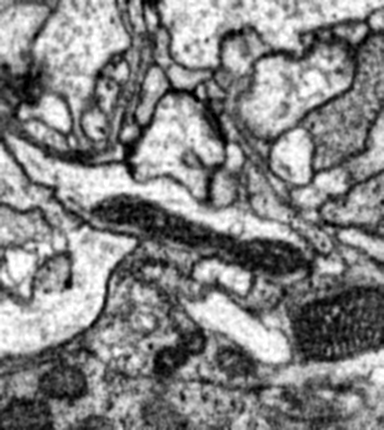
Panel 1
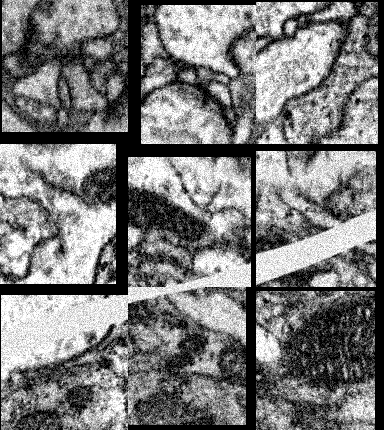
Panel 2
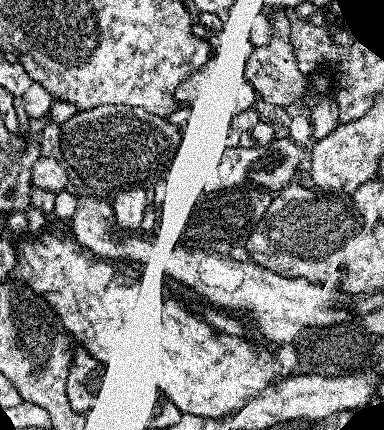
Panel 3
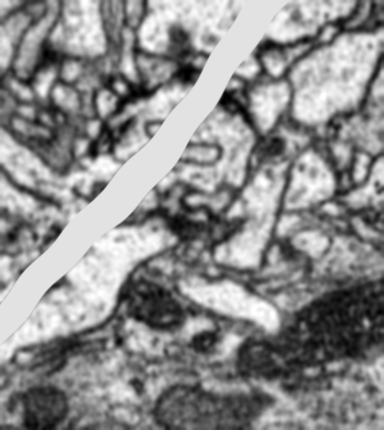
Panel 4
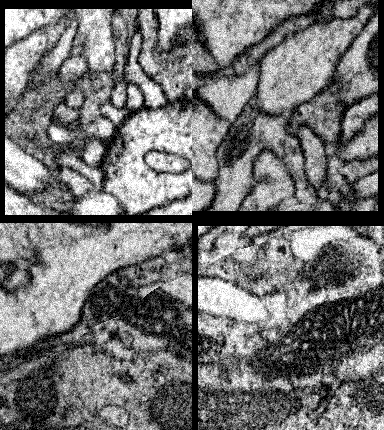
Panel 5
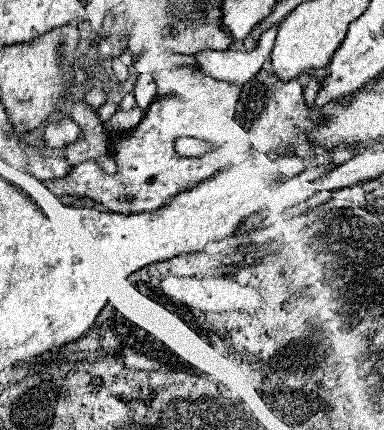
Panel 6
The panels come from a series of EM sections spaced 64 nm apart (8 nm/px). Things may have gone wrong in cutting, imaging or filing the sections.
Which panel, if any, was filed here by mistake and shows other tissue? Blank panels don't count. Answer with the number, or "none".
3

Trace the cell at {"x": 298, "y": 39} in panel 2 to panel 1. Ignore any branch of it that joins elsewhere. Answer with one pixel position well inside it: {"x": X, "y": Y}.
{"x": 283, "y": 90}

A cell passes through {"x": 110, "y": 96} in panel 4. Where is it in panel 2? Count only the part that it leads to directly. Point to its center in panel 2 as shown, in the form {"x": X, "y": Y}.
{"x": 116, "y": 85}

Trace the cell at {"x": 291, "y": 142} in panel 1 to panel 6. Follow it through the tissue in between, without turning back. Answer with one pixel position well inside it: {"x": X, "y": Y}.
{"x": 297, "y": 189}

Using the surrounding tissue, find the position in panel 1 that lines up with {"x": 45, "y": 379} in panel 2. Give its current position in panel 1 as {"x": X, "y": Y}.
{"x": 32, "y": 360}

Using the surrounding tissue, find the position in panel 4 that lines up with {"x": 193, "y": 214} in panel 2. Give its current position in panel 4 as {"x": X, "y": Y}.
{"x": 212, "y": 218}

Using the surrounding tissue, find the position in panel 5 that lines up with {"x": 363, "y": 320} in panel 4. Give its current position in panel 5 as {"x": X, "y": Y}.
{"x": 361, "y": 325}

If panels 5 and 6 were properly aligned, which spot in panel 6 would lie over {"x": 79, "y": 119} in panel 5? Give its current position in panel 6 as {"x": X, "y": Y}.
{"x": 104, "y": 113}

